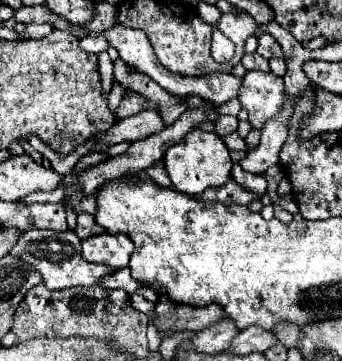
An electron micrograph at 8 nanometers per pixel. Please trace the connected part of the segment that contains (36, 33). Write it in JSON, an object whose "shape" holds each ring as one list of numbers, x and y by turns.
{"shape":[[27,25,25,31,23,31,23,37,25,39,41,39,49,33,49,25]]}

